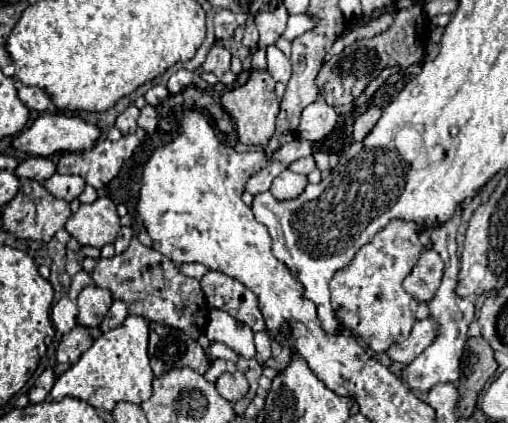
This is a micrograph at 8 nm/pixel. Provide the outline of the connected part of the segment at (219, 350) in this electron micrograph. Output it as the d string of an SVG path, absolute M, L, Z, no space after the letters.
M211 343L211 347L209 347L207 353L209 353L211 359L225 359L225 361L233 361L233 363L237 363L237 359L239 359L239 355L235 351L231 351L223 343Z

